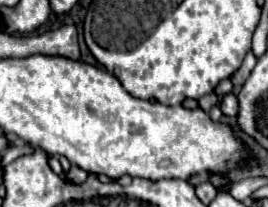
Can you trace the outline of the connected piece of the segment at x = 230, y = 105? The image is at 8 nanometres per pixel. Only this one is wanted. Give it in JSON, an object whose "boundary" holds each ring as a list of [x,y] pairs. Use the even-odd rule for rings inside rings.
{"boundary":[[[226,94],[220,108],[226,116],[236,116],[238,114],[238,98],[234,94]]]}

